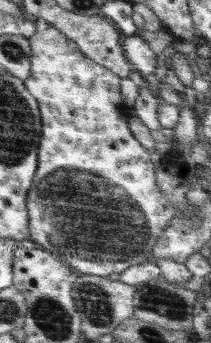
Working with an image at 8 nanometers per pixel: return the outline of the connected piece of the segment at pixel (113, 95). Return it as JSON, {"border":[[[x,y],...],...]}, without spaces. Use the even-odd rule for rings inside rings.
{"border":[[[37,19],[35,21],[36,34],[28,38],[32,49],[30,76],[24,80],[24,83],[33,97],[38,101],[40,109],[40,116],[42,119],[42,141],[38,147],[38,166],[36,174],[33,176],[33,183],[31,189],[27,195],[27,208],[30,231],[30,238],[28,240],[29,245],[38,245],[46,250],[53,251],[57,255],[61,255],[61,259],[69,263],[73,269],[80,271],[81,274],[96,275],[99,277],[108,277],[111,273],[121,273],[127,270],[129,267],[151,261],[149,255],[151,255],[153,245],[159,241],[159,235],[164,233],[166,227],[170,225],[171,217],[175,213],[175,207],[169,207],[163,192],[158,183],[155,183],[155,172],[153,171],[153,165],[149,161],[149,153],[147,149],[137,141],[133,139],[129,127],[127,127],[127,119],[129,119],[129,113],[125,113],[125,105],[123,105],[123,96],[119,93],[119,77],[116,72],[106,68],[104,64],[97,63],[86,56],[84,52],[80,50],[75,41],[70,40],[64,32],[52,27],[47,23],[45,19]]]}

